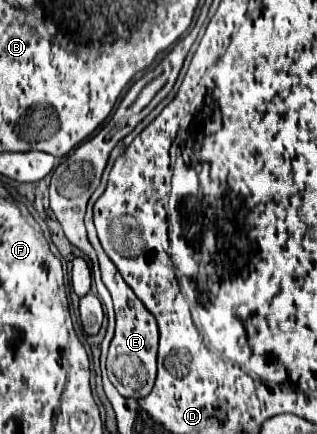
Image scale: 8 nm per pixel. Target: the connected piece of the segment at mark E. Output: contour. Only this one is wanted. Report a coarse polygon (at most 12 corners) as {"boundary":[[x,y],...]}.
{"boundary":[[93,225],[85,227],[117,327],[107,373],[123,397],[145,397],[155,383],[159,331],[133,289],[105,255]]}

